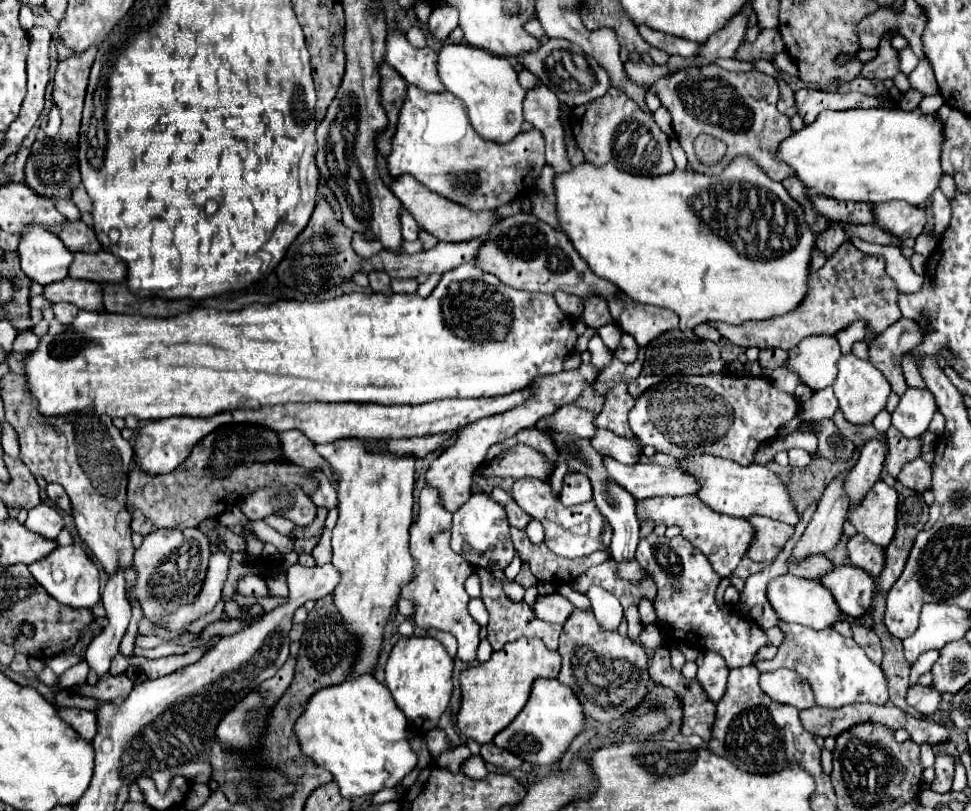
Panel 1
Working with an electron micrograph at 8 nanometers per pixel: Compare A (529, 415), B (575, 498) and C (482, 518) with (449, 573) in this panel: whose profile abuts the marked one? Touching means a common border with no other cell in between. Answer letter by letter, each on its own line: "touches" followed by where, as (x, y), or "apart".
A: touches (441, 498)
B: apart
C: touches (453, 549)

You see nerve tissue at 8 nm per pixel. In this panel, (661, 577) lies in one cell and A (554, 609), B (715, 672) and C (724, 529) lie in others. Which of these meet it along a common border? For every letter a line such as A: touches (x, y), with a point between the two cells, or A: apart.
A: apart
B: touches (717, 654)
C: touches (702, 553)

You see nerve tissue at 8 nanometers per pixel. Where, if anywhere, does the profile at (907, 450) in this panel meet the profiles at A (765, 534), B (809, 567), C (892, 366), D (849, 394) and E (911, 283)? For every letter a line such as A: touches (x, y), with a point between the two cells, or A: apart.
A: apart
B: apart
C: apart
D: apart
E: apart

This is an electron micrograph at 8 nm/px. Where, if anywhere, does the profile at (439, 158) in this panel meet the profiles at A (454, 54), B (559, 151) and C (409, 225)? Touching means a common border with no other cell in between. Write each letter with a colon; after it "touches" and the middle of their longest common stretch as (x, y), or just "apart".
A: touches (471, 123)
B: touches (543, 140)
C: apart

